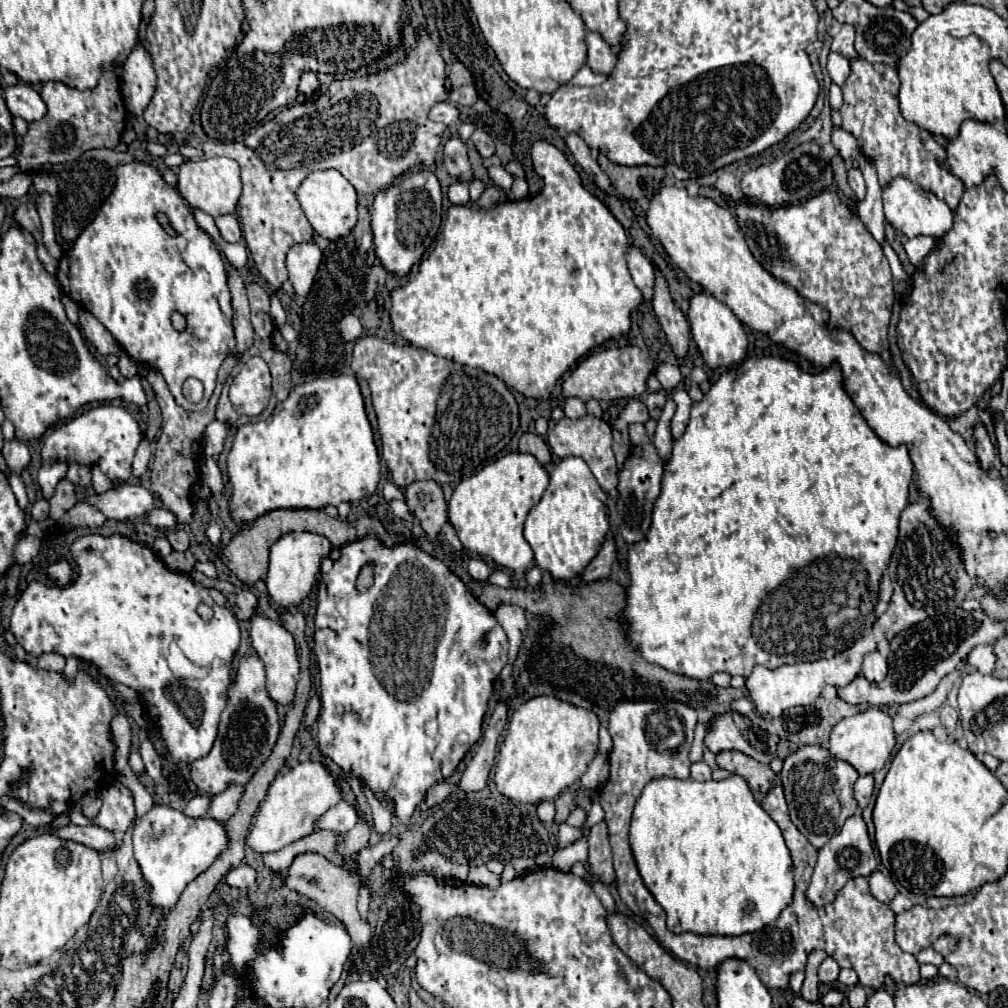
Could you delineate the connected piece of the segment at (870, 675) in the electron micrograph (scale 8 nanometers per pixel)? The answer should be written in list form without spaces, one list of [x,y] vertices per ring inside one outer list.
[[[871,652],[863,660],[863,676],[867,680],[883,680],[887,674],[887,660],[879,652]]]

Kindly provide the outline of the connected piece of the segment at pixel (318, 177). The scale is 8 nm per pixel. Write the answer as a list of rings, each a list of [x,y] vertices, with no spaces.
[[[319,170],[309,174],[297,192],[297,200],[313,230],[327,240],[349,236],[357,224],[357,192],[351,182],[337,170]]]

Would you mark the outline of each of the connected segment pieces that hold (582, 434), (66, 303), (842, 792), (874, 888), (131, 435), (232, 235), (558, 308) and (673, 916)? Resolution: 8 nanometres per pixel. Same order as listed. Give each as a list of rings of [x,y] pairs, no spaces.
[[[589,414],[583,418],[577,418],[577,420],[561,418],[547,432],[547,444],[551,446],[553,454],[557,454],[559,458],[569,458],[569,456],[583,458],[587,462],[587,466],[591,468],[591,472],[595,474],[599,486],[611,498],[617,496],[617,466],[615,466],[615,454],[611,448],[613,446],[613,434],[611,434],[611,426],[607,422],[603,422],[601,418],[593,418]]]
[[[63,291],[61,292],[61,301],[63,302],[63,306],[70,322],[79,327],[79,305],[76,302],[73,302],[73,300],[71,300]]]
[[[805,744],[783,760],[781,782],[791,820],[815,850],[821,850],[841,830],[843,822],[855,814],[857,802],[853,796],[853,784],[857,778],[859,772],[851,764],[833,760],[823,746]]]
[[[875,870],[875,872],[869,876],[869,886],[871,886],[871,894],[873,894],[877,900],[885,902],[885,904],[889,904],[891,898],[898,893],[891,876],[881,874],[879,870]]]
[[[97,406],[75,420],[67,422],[65,426],[53,430],[43,446],[43,460],[49,458],[59,458],[65,462],[81,462],[93,466],[95,462],[99,464],[101,472],[113,480],[113,482],[123,482],[129,480],[131,476],[131,464],[135,450],[143,438],[143,432],[139,430],[135,418],[119,406]]]
[[[225,214],[225,216],[215,218],[215,224],[227,242],[241,242],[241,238],[243,238],[241,226],[233,214]]]
[[[539,140],[533,144],[531,158],[533,158],[536,173],[543,179],[543,190],[535,196],[521,198],[515,202],[499,202],[489,210],[477,208],[473,204],[451,206],[447,212],[447,220],[443,224],[443,232],[437,238],[433,252],[423,256],[419,266],[409,274],[407,282],[391,292],[391,302],[393,302],[391,322],[393,322],[393,330],[399,336],[403,336],[407,342],[411,342],[413,346],[429,350],[437,356],[449,358],[453,362],[459,362],[459,364],[465,364],[471,368],[481,368],[489,374],[495,374],[509,388],[517,390],[519,394],[523,394],[527,398],[545,400],[551,396],[551,390],[557,384],[557,380],[561,378],[561,374],[565,370],[569,370],[579,358],[583,358],[587,352],[601,346],[603,342],[607,342],[611,338],[621,338],[631,330],[631,312],[643,302],[643,296],[641,296],[639,288],[633,284],[633,278],[627,268],[629,238],[627,238],[623,226],[615,220],[615,216],[607,210],[607,206],[601,200],[597,200],[583,188],[579,172],[571,166],[571,162],[565,158],[565,154],[561,150],[557,150],[553,144]]]
[[[731,774],[725,780],[651,780],[635,804],[631,832],[631,852],[647,890],[667,912],[667,928],[675,934],[719,934],[741,936],[773,924],[783,908],[793,900],[791,856],[779,826],[755,802],[747,782]]]

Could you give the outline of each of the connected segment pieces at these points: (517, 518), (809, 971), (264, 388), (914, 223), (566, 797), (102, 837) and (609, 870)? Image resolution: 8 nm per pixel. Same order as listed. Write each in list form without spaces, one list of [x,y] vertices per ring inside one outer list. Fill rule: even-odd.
[[[511,452],[487,464],[483,470],[479,470],[471,478],[463,480],[455,488],[453,498],[449,502],[449,522],[455,526],[463,548],[475,554],[481,554],[485,558],[491,558],[495,564],[501,564],[513,570],[515,574],[527,572],[533,566],[533,550],[523,536],[523,522],[529,510],[541,500],[547,484],[549,484],[549,472],[539,464],[539,460],[533,454],[523,454],[523,452]]]
[[[817,950],[817,952],[811,952],[809,954],[809,960],[805,964],[805,980],[803,980],[803,985],[801,989],[801,996],[809,1001],[815,1002],[819,999],[818,993],[818,970],[819,964],[827,958],[827,954],[823,950]]]
[[[249,358],[229,388],[229,400],[239,414],[259,416],[271,398],[271,374],[265,360]]]
[[[895,178],[887,188],[883,188],[883,206],[885,206],[885,218],[889,224],[903,232],[907,238],[915,236],[933,236],[933,238],[943,238],[945,232],[953,226],[953,212],[949,206],[933,196],[931,192],[925,192],[923,188],[915,186],[907,178]]]
[[[569,788],[569,790],[565,790],[561,796],[557,796],[557,800],[555,800],[555,810],[557,810],[555,822],[557,822],[557,824],[563,824],[563,822],[567,820],[567,816],[569,816],[575,808],[577,808],[575,790]]]
[[[69,824],[69,826],[63,826],[63,828],[55,828],[53,830],[59,838],[63,840],[73,840],[73,842],[79,842],[79,844],[85,844],[89,848],[95,848],[95,850],[107,850],[107,848],[117,848],[121,842],[115,842],[113,834],[105,828],[99,828],[99,826],[75,826],[75,824]]]
[[[601,820],[589,830],[589,872],[601,880],[605,886],[611,886],[615,882],[613,872],[613,854],[607,838],[607,824]]]

